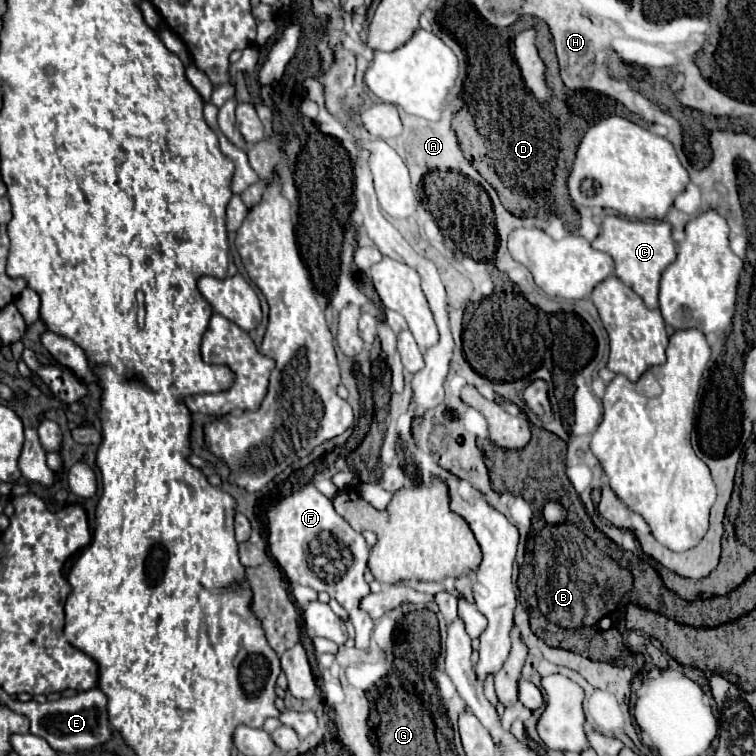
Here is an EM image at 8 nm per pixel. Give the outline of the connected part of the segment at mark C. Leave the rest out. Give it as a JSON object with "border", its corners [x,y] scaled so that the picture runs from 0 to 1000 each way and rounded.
{"border":[[[800,286],[792,312],[782,320],[787,331],[806,336],[813,347],[813,365],[835,378],[856,407],[869,407],[872,368],[880,352],[893,341],[893,320],[888,317],[888,296],[880,291],[835,291],[824,286]]]}

